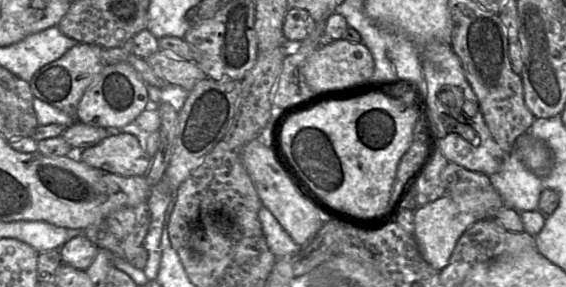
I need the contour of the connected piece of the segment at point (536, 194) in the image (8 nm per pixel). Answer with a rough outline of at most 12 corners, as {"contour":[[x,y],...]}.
{"contour":[[514,153],[490,175],[504,206],[538,210],[544,190]]}

